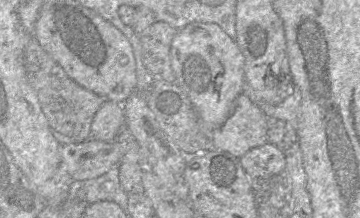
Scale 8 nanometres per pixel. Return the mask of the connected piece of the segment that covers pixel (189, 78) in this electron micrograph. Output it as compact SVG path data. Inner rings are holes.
M193 22L175 34L170 48L176 84L187 94L198 115L201 132L209 136L227 119L234 100L243 93L244 56L237 44L214 23Z

